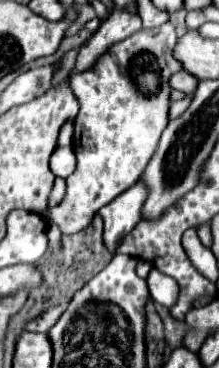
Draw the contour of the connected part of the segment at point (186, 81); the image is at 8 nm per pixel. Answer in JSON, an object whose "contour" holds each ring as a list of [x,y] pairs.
{"contour":[[[176,71],[176,73],[172,75],[170,83],[172,83],[172,85],[170,85],[172,89],[182,91],[182,93],[186,93],[186,91],[196,91],[196,85],[198,85],[198,81],[192,79],[192,75],[186,75],[186,71]]]}

